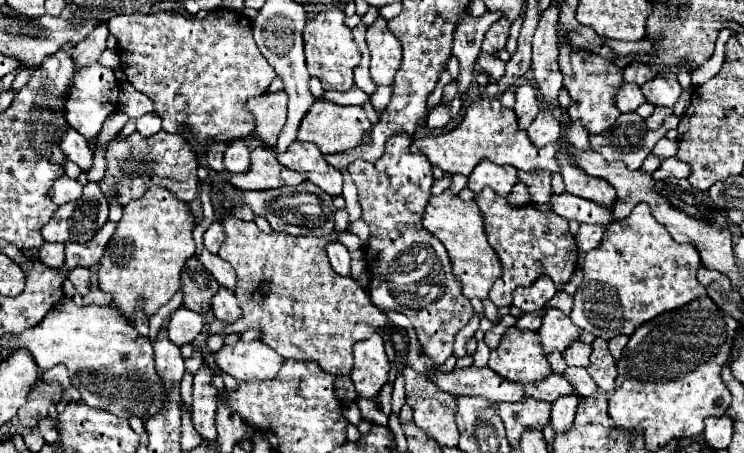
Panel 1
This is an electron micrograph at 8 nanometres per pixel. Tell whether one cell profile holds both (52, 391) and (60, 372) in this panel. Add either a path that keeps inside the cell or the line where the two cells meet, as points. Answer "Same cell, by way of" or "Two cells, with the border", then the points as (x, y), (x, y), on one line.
Two cells, with the border (40, 379), (44, 381), (52, 381), (58, 383), (64, 389)

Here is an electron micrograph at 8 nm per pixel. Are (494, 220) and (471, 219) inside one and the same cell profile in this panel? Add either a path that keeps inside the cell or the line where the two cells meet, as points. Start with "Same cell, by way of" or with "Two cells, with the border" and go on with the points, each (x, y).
Two cells, with the border (475, 199), (484, 217), (485, 233), (489, 243), (497, 252), (502, 265), (502, 275), (491, 287), (489, 298)

